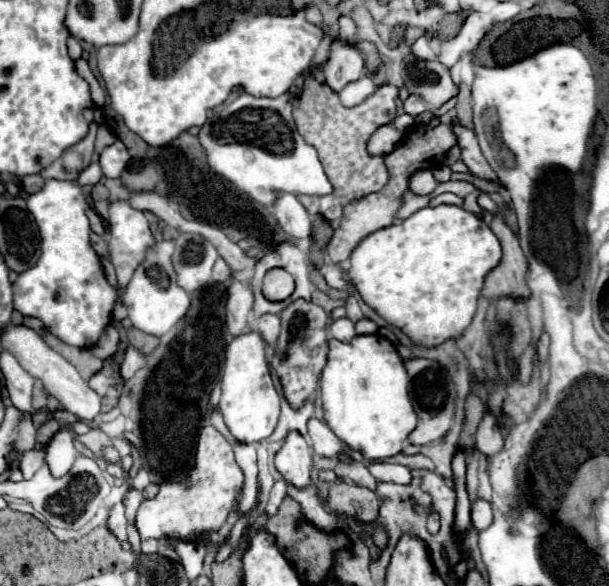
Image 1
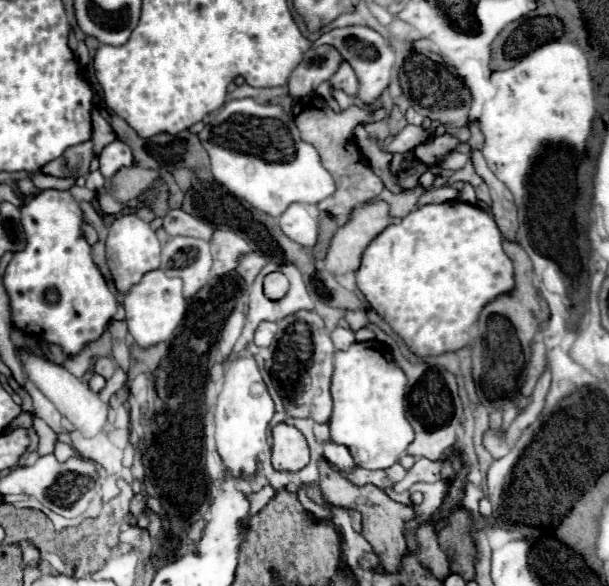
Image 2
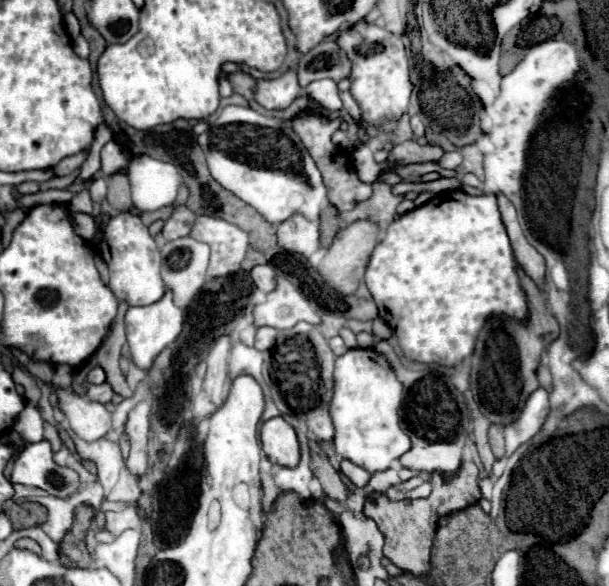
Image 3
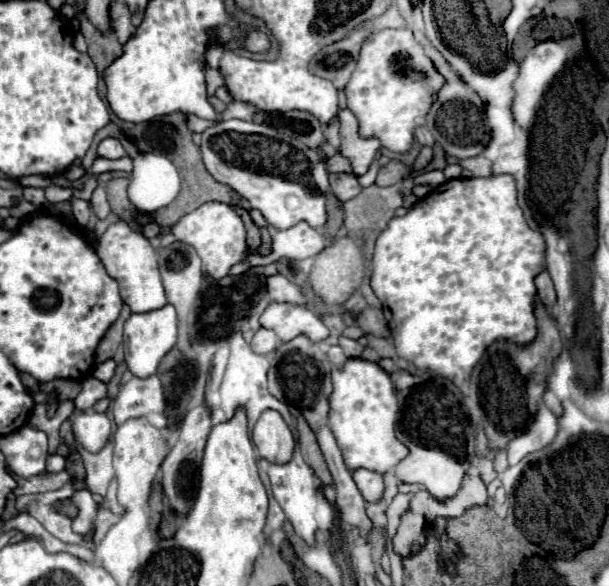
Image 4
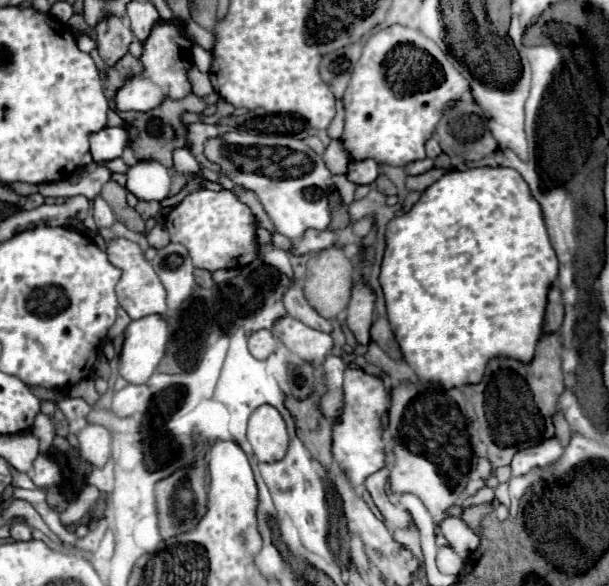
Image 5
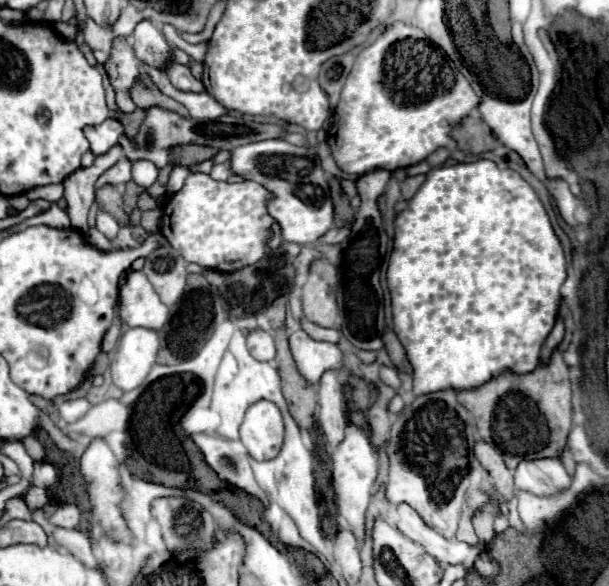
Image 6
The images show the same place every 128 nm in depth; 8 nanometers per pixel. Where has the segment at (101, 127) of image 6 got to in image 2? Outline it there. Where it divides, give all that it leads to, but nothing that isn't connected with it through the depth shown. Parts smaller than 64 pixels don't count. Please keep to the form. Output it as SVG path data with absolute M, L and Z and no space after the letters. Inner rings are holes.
M114 140L108 146L104 146L98 158L100 158L100 172L104 178L112 178L124 166L132 166L132 152L120 140Z

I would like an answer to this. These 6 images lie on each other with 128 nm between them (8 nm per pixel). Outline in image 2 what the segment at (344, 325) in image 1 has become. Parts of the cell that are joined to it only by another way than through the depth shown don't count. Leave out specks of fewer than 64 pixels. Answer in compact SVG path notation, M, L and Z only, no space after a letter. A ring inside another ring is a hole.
M336 328L332 334L332 342L334 342L334 346L338 348L338 350L344 350L344 348L348 348L356 338L354 338L354 332L350 330L350 328Z

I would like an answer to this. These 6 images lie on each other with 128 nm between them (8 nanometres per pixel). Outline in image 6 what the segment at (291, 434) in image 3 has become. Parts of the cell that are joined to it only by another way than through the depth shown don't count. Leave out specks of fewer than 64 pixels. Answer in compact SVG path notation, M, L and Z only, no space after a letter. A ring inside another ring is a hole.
M268 400L252 404L240 426L240 438L254 460L276 458L284 442L284 424L278 406Z

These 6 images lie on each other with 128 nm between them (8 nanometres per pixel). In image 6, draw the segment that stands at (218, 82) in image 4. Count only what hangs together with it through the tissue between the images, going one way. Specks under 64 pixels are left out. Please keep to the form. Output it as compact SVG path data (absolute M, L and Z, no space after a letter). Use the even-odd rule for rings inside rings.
M168 68L166 72L168 72L172 86L178 90L184 90L184 92L204 92L206 90L202 80L192 76L190 68Z

